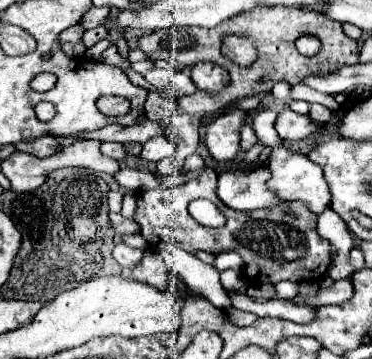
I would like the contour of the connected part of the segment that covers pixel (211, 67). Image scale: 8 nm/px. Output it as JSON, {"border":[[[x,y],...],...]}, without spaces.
{"border":[[[197,63],[189,69],[189,77],[203,91],[221,91],[229,83],[229,71],[217,63]]]}

